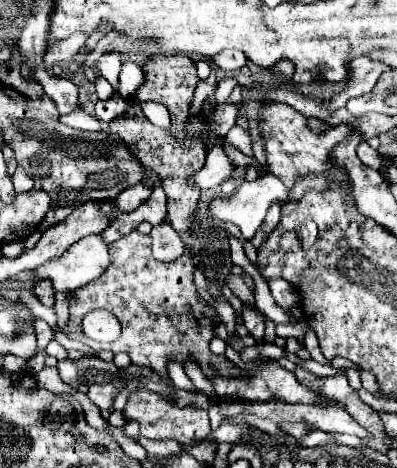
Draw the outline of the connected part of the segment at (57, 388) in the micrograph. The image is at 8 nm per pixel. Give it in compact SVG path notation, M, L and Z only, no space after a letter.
M44 368L38 376L36 376L36 386L38 388L44 388L48 392L54 392L54 394L70 394L74 396L76 390L68 384L64 384L58 376L58 370L56 368Z

